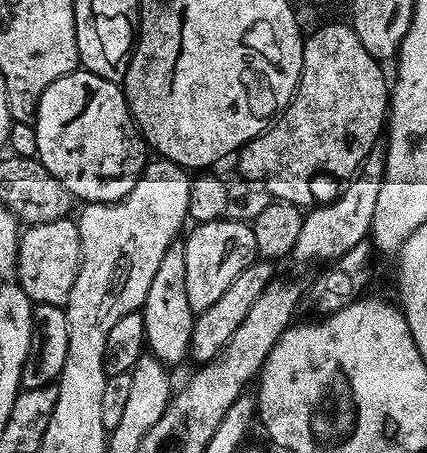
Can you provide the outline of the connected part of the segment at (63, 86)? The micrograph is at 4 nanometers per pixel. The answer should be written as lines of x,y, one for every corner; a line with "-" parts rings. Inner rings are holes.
78,67
72,73
55,79
55,83
51,83
47,91
43,91
37,104
35,128
37,160
81,203
110,205
112,201
121,201
131,191
131,187
135,187
135,183
141,178
141,170
147,164
147,149
129,111
124,88
118,82
103,79
84,67

